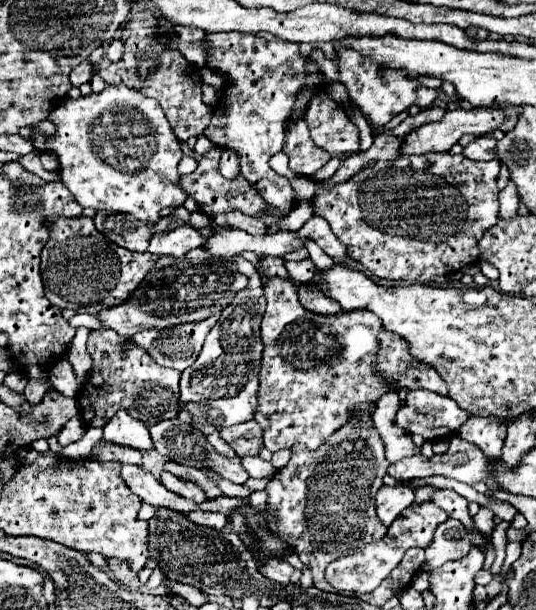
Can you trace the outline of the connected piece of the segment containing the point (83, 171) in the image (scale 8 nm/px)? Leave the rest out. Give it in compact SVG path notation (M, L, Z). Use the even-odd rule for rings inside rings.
M108 85L100 93L90 93L74 101L62 101L54 113L50 113L50 123L56 127L52 137L46 137L40 129L34 129L34 149L52 151L60 163L62 183L72 191L82 207L110 209L134 215L142 221L156 223L160 211L172 203L184 203L188 196L178 189L178 161L182 149L178 149L178 137L174 135L160 103L134 91L126 85Z

